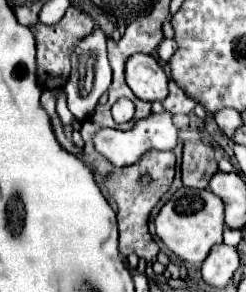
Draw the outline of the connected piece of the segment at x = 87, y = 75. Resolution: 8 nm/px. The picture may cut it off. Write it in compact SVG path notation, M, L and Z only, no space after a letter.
M95 27L87 37L83 37L73 47L73 51L71 51L71 75L63 87L67 93L67 107L75 119L83 121L91 115L99 97L103 93L107 93L107 89L111 85L111 77L113 77L113 71L111 71L109 57L107 57L107 37L99 27Z

